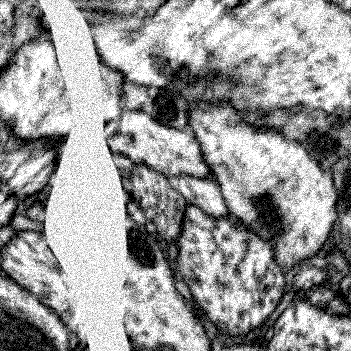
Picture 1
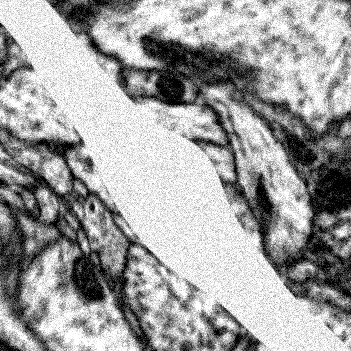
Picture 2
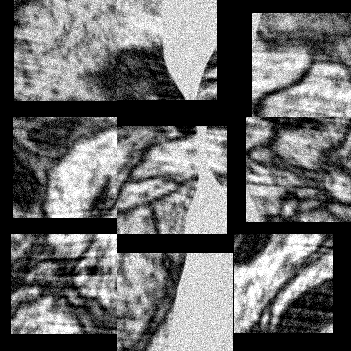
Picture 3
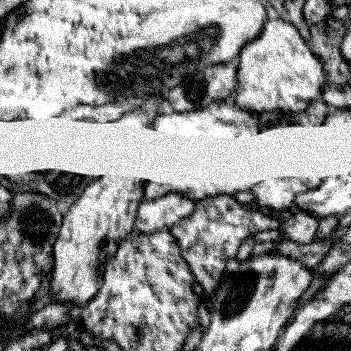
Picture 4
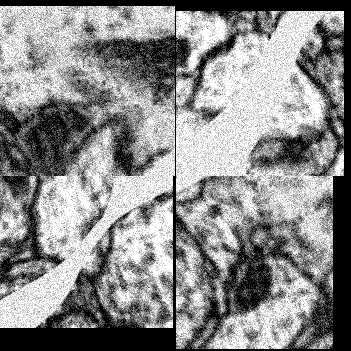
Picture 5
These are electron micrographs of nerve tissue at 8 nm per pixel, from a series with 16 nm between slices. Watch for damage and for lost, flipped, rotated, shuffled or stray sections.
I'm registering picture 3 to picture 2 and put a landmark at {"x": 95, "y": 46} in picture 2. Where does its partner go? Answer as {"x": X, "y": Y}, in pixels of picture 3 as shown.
{"x": 303, "y": 78}

